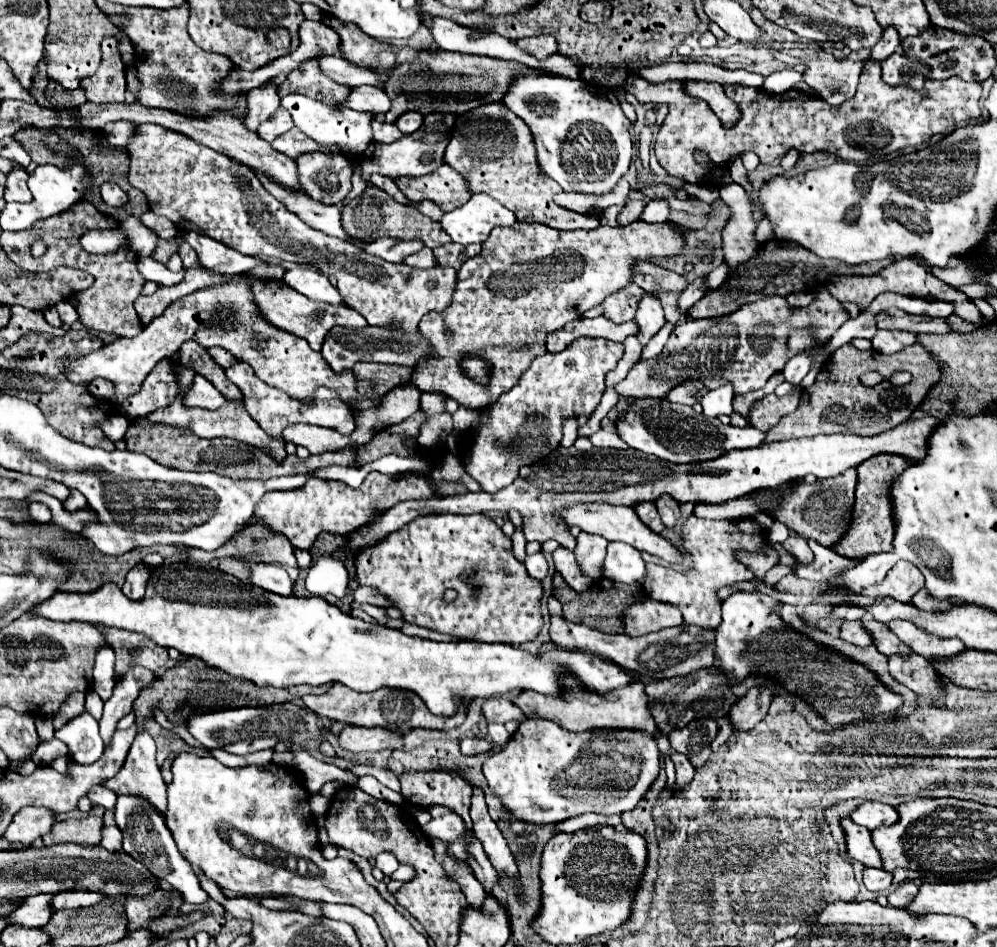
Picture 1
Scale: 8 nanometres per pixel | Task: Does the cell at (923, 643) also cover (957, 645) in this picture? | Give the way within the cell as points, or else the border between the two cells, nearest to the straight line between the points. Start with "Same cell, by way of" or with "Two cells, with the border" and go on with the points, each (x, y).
Same cell, by way of (939, 647)

